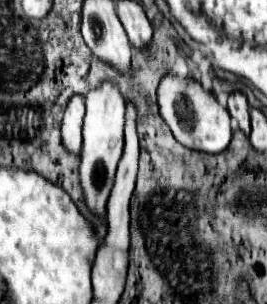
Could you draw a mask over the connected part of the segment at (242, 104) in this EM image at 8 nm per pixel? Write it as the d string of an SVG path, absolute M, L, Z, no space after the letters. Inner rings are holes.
M231 93L229 95L229 101L227 101L227 109L231 113L231 117L235 119L237 127L245 133L250 135L251 124L250 124L250 112L249 105L247 105L247 97L243 93Z

